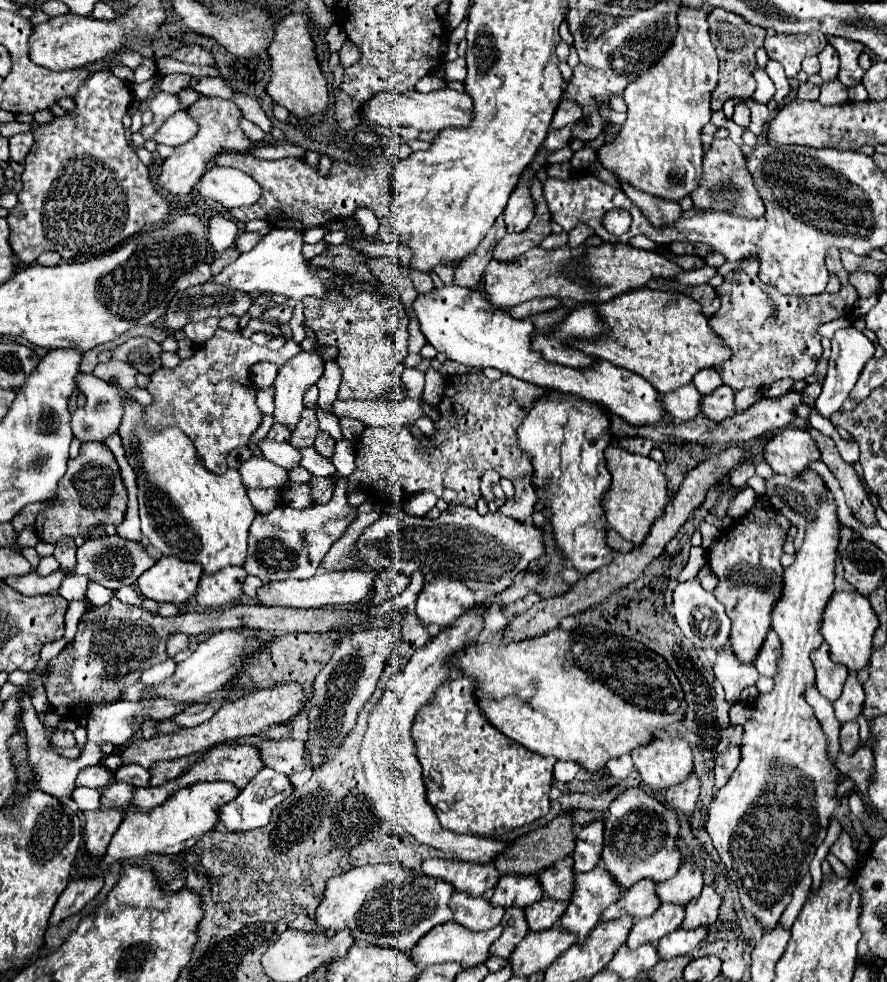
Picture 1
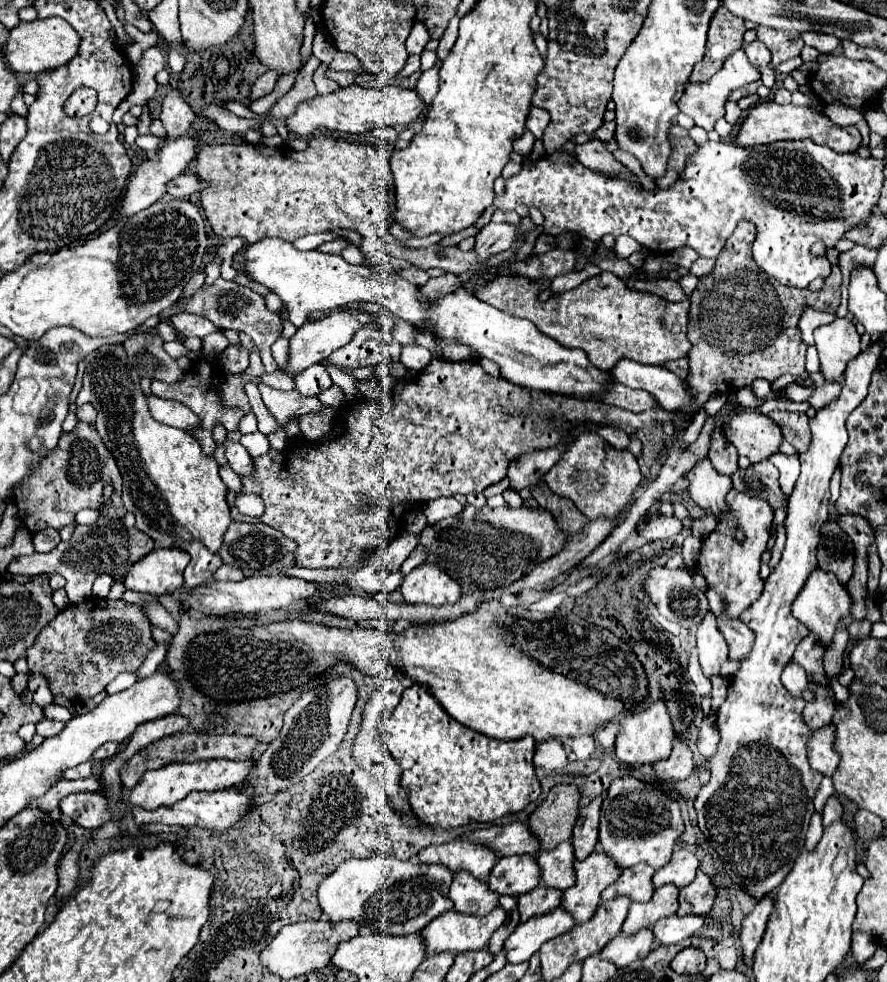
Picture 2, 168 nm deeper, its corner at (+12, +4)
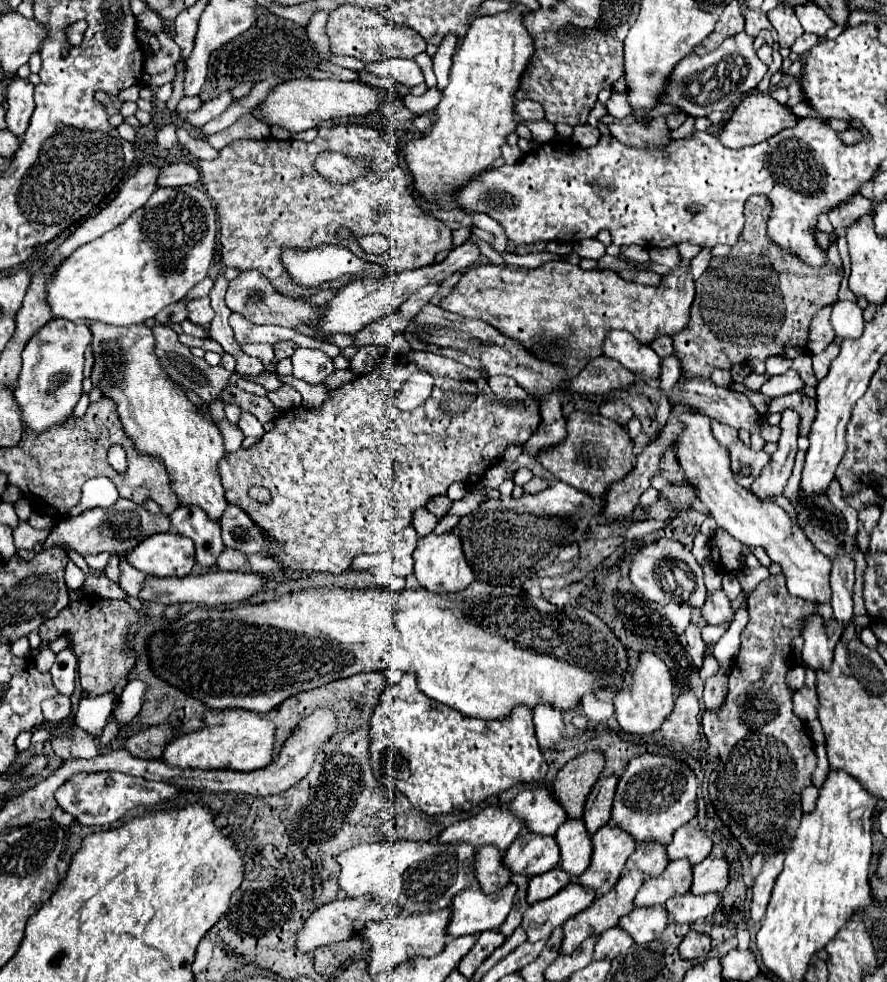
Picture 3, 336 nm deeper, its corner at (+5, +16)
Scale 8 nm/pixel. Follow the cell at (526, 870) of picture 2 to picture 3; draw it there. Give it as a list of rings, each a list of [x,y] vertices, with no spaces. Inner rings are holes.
[[[526,830],[520,832],[520,836],[504,854],[504,864],[514,874],[524,874],[528,878],[556,868],[558,860],[560,848],[554,836],[538,836]]]

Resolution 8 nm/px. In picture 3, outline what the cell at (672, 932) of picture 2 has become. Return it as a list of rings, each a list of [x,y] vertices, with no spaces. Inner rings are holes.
[[[686,892],[682,896],[670,898],[664,906],[670,914],[670,922],[690,924],[690,922],[704,920],[706,916],[710,916],[718,904],[720,904],[720,894],[716,894],[716,892],[702,894],[702,896]]]

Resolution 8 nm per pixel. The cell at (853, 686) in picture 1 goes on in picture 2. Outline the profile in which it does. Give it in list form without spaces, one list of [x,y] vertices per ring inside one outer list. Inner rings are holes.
[[[845,624],[839,628],[839,632],[833,638],[833,644],[825,650],[825,666],[827,666],[827,676],[833,680],[835,676],[841,674],[843,670],[843,652],[847,648],[847,628]]]

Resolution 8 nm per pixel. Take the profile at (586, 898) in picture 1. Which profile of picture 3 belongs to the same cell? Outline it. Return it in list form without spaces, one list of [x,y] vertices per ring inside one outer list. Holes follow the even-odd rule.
[[[604,824],[592,836],[592,846],[592,864],[576,880],[602,896],[618,882],[628,856],[636,848],[636,840],[616,824]]]

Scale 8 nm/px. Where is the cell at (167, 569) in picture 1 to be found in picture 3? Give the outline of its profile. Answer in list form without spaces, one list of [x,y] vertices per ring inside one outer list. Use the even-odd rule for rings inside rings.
[[[154,534],[142,540],[126,560],[150,576],[186,576],[194,566],[194,544],[180,534]]]

